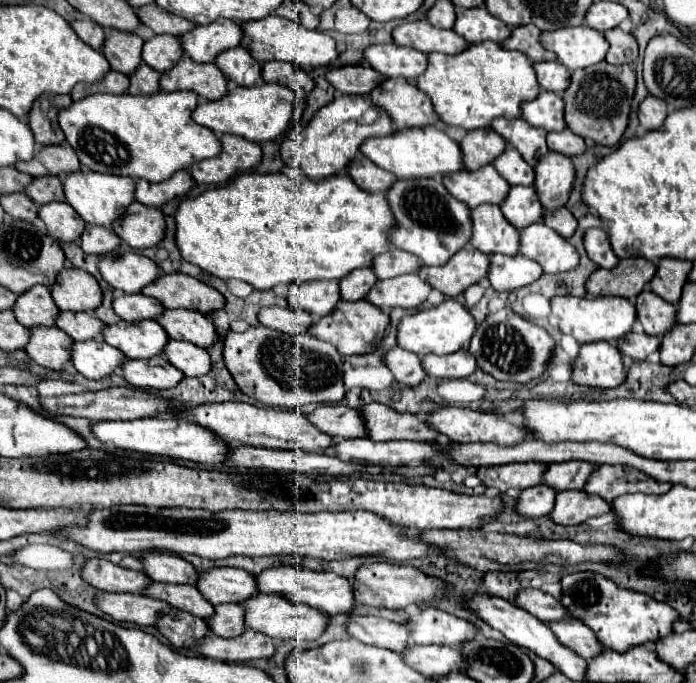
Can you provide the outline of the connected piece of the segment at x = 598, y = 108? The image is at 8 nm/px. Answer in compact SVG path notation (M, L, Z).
M599 62L595 66L575 70L571 86L565 90L565 122L567 128L603 146L615 146L627 130L631 102L635 96L635 72L631 66L611 66Z

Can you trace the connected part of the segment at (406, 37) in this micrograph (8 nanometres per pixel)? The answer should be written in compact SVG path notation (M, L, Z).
M427 20L423 22L405 22L393 30L393 42L399 46L415 48L423 54L457 54L463 52L469 44L465 38L457 36L453 30L441 30L431 26Z

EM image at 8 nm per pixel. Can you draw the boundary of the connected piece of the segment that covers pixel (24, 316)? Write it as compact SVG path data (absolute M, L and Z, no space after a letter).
M39 284L33 286L31 290L27 290L25 294L21 294L13 308L15 318L27 328L55 326L59 312L61 310L57 308L57 304L53 304L51 290L47 286L39 286Z

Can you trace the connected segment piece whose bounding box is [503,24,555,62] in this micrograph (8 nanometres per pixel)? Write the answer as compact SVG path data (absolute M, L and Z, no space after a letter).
M533 24L529 26L521 26L521 28L515 28L511 38L503 42L503 48L507 50L519 50L523 52L531 62L549 62L549 60L555 60L553 52L541 48L541 30Z

